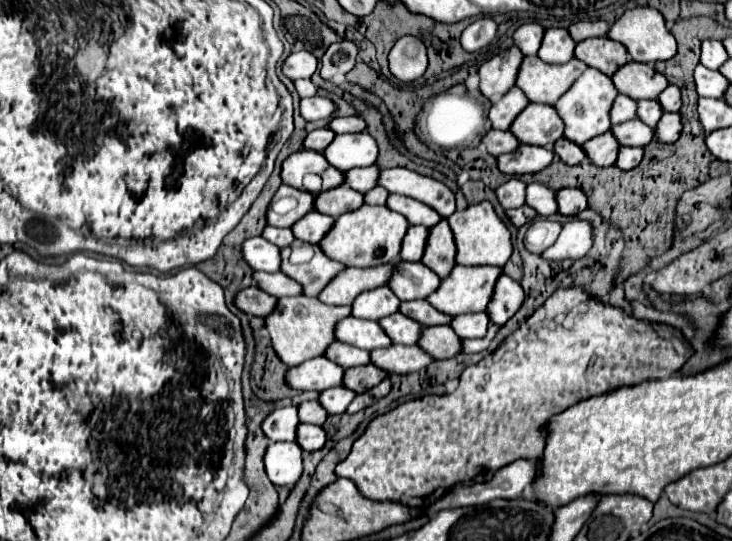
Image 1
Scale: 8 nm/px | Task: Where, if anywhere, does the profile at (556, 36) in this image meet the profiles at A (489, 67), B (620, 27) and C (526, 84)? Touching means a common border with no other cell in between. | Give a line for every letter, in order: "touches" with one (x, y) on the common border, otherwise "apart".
A: apart
B: apart
C: touches (552, 63)

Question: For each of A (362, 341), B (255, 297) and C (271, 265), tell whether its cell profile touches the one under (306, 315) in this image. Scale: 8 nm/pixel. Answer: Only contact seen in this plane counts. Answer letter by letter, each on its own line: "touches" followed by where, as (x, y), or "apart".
A: touches (337, 324)
B: touches (271, 309)
C: apart

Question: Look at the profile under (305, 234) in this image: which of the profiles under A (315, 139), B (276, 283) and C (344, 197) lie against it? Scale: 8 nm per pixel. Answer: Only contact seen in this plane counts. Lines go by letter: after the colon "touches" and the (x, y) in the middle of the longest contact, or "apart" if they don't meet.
A: apart
B: apart
C: touches (324, 213)

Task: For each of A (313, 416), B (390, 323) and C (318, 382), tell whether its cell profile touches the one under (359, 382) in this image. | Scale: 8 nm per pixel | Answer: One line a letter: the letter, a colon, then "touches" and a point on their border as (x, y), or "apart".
A: apart
B: apart
C: touches (342, 377)

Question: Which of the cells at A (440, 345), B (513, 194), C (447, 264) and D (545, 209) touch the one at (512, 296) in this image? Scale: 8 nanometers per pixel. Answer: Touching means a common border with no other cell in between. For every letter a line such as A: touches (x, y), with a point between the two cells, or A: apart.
A: apart
B: apart
C: apart
D: apart

